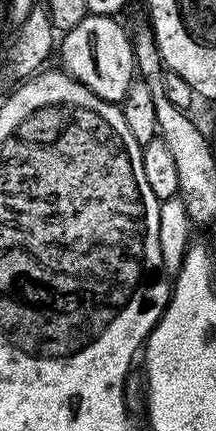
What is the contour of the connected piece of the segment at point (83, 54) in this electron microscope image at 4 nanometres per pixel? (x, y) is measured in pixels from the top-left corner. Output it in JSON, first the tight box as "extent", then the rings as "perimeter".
{"extent":[58,16,135,104],"perimeter":[[[87,16],[66,34],[58,45],[61,70],[89,88],[98,98],[106,102],[121,104],[135,80],[134,47],[129,34],[117,22],[115,16]]]}

